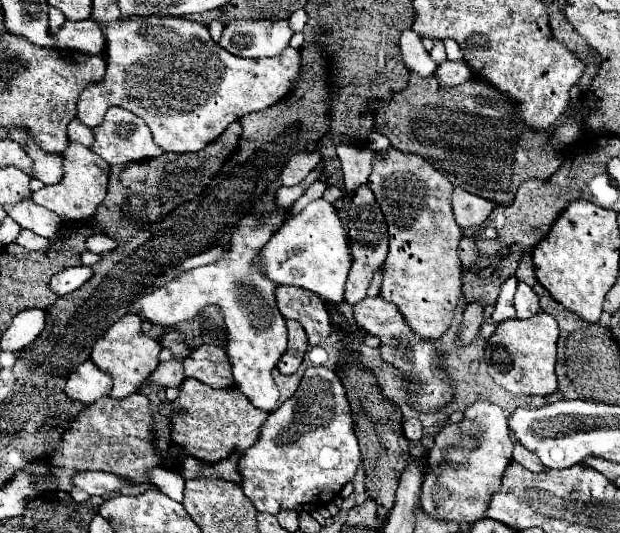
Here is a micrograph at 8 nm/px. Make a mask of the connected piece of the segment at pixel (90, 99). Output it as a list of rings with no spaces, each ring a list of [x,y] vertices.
[[[131,17],[129,21],[119,19],[117,23],[105,23],[101,29],[107,39],[107,73],[101,83],[95,83],[81,93],[77,101],[77,117],[87,127],[99,127],[101,115],[107,113],[107,107],[117,105],[129,109],[145,121],[151,129],[153,141],[167,153],[201,151],[205,145],[215,141],[229,123],[251,111],[261,111],[277,103],[285,93],[289,93],[301,67],[299,51],[293,47],[287,47],[281,55],[269,59],[243,59],[231,55],[211,39],[205,25],[181,17]]]

